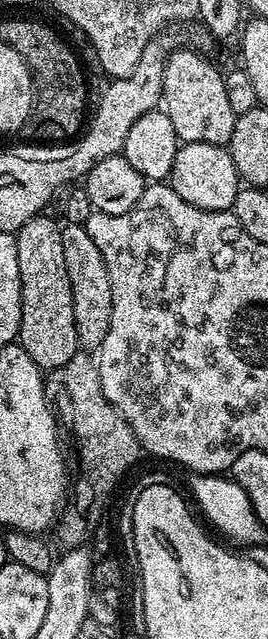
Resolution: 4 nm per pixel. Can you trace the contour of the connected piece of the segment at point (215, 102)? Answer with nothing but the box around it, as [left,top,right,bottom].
[159,51,238,144]

